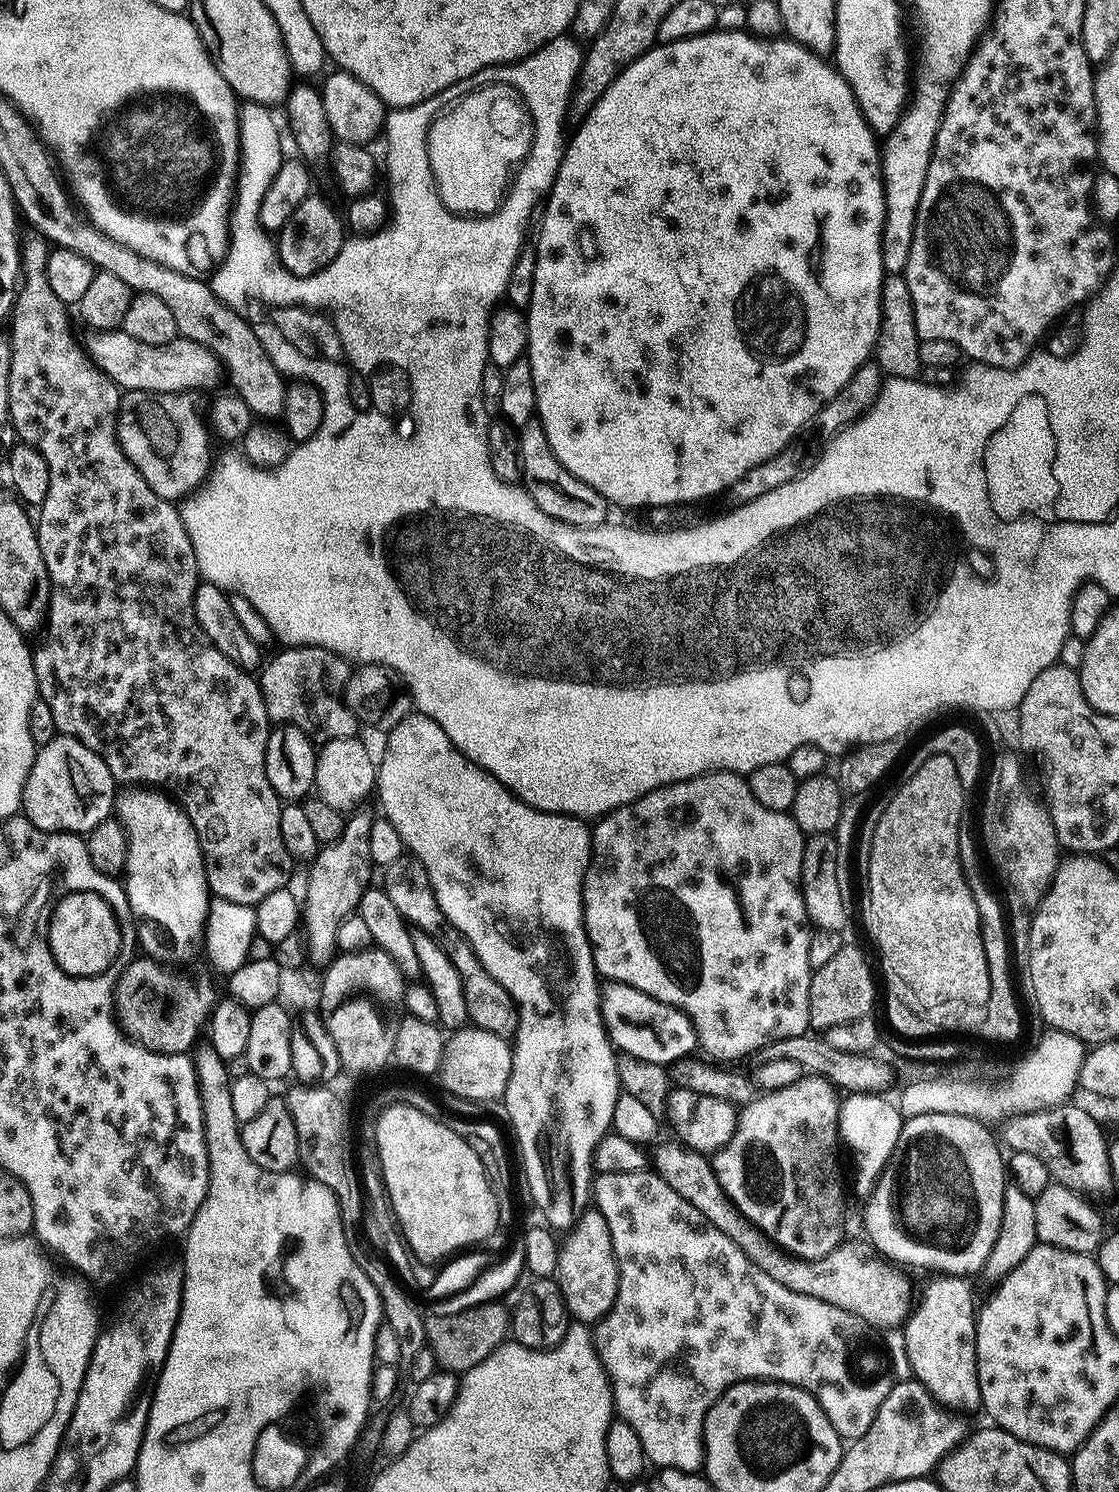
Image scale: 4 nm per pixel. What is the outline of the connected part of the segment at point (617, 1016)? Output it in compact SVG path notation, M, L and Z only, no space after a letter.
M608 982L601 987L600 1013L609 1040L621 1053L636 1059L670 1066L675 1060L682 1060L697 1051L696 1031L685 1012L672 1004L663 1004L628 984Z

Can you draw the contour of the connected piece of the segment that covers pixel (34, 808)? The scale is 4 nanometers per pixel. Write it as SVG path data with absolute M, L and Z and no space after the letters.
M58 734L36 753L32 769L26 778L22 812L29 822L47 832L87 834L94 826L98 826L98 822L113 815L117 795L118 782L110 774L106 762L102 762L102 758L94 754L94 750L90 750L72 736Z

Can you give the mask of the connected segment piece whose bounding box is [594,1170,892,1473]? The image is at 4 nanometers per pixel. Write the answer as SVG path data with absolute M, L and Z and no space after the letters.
M643 1170L630 1173L602 1173L595 1177L596 1184L596 1204L595 1207L606 1218L606 1226L610 1226L610 1238L612 1239L612 1249L616 1255L616 1263L620 1269L620 1285L618 1286L618 1294L614 1306L608 1312L603 1320L599 1321L594 1328L594 1343L596 1352L600 1355L600 1360L604 1364L604 1372L608 1375L608 1383L612 1385L612 1402L614 1412L619 1419L626 1421L634 1430L634 1434L638 1434L638 1439L642 1441L642 1450L644 1451L644 1459L649 1465L657 1464L657 1469L677 1468L683 1472L699 1473L704 1467L704 1419L706 1414L714 1406L714 1402L728 1388L733 1388L735 1384L743 1384L745 1382L779 1382L781 1384L792 1384L795 1388L805 1388L810 1395L817 1400L822 1406L822 1410L826 1414L826 1418L830 1418L830 1422L834 1426L834 1430L840 1436L841 1441L851 1442L862 1438L862 1434L866 1434L866 1430L870 1430L870 1422L874 1422L874 1414L878 1414L878 1406L884 1404L886 1394L890 1394L892 1387L888 1385L888 1380L884 1380L884 1384L872 1384L872 1388L860 1388L860 1384L852 1384L852 1376L848 1376L848 1372L844 1372L844 1348L840 1348L840 1340L836 1340L836 1332L856 1332L856 1320L852 1320L852 1314L846 1310L842 1310L838 1306L834 1306L830 1302L822 1302L818 1298L809 1296L807 1291L797 1290L796 1288L788 1288L775 1275L771 1276L771 1271L759 1268L755 1259L750 1255L747 1256L741 1245L736 1244L726 1234L722 1234L722 1230L718 1230L718 1226L714 1226L714 1222L710 1222L702 1214L702 1210L698 1210L694 1206L690 1206L690 1202L686 1202L686 1198L682 1198L682 1194L678 1194L674 1190L670 1190L670 1186L666 1186L666 1182L661 1176L656 1175L655 1171Z

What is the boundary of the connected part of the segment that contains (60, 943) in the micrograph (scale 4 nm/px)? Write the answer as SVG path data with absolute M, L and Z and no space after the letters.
M78 894L78 898L59 901L53 907L52 912L56 916L54 928L52 928L52 952L56 961L62 966L62 970L70 972L90 972L90 978L102 978L118 964L110 964L119 956L124 956L122 944L118 944L118 922L113 905L102 898L90 898L90 894Z

